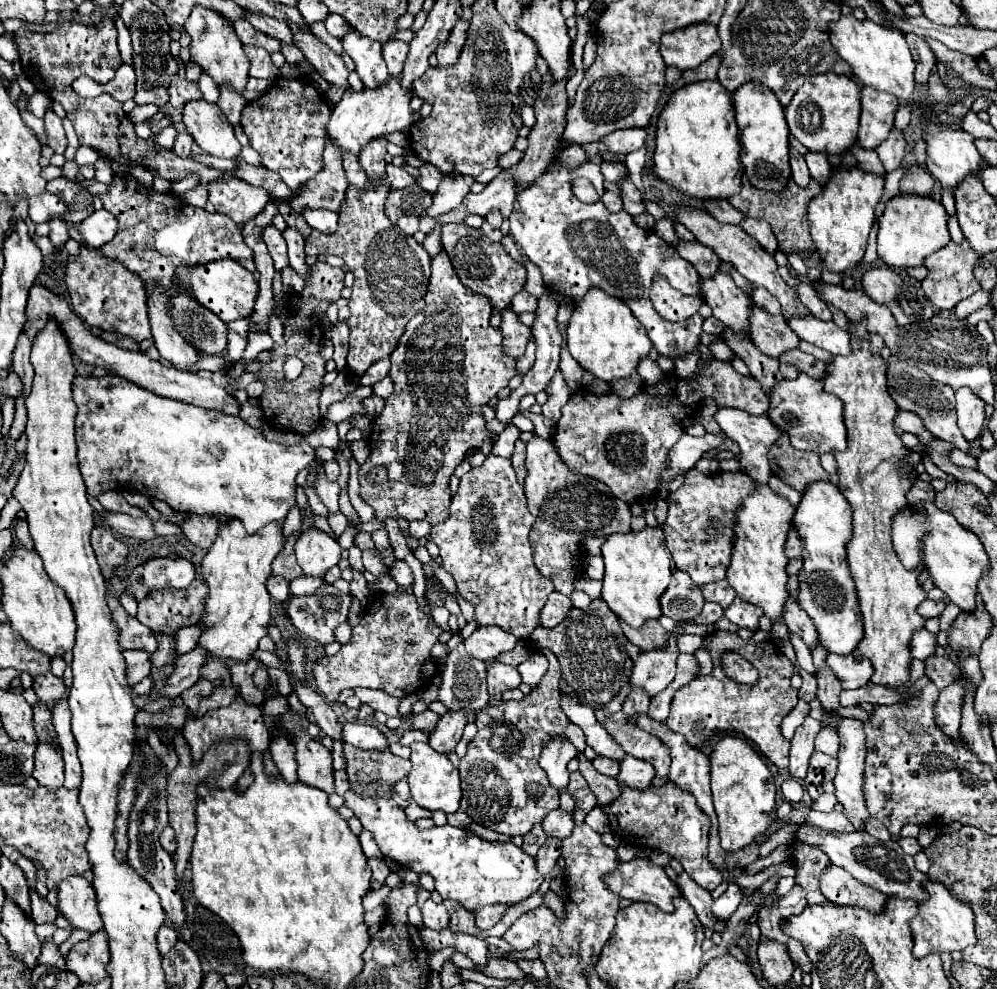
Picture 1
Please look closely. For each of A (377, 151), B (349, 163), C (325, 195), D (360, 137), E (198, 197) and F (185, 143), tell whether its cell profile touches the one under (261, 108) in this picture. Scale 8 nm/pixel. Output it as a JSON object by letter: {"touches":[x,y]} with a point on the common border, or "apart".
{"A":"apart","B":"apart","C":{"touches":[322,160]},"D":{"touches":[327,122]},"E":"apart","F":"apart"}

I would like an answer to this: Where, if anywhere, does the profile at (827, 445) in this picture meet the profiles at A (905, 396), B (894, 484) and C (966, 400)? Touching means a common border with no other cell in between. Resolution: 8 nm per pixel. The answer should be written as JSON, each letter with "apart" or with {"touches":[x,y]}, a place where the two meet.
{"A":"apart","B":{"touches":[842,415]},"C":"apart"}

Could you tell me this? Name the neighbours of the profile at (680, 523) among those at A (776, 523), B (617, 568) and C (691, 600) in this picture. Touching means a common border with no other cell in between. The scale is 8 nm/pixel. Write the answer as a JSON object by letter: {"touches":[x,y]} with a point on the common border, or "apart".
{"A":{"touches":[731,528]},"B":{"touches":[666,547]},"C":{"touches":[688,574]}}

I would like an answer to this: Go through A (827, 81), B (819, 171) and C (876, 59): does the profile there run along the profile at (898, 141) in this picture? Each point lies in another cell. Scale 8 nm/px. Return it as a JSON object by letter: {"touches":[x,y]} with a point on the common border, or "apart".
{"A":"apart","B":"apart","C":"apart"}

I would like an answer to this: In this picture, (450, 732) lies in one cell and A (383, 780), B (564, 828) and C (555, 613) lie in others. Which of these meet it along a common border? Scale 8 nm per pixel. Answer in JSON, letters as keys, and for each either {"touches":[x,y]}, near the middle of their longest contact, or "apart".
{"A":"apart","B":"apart","C":"apart"}

